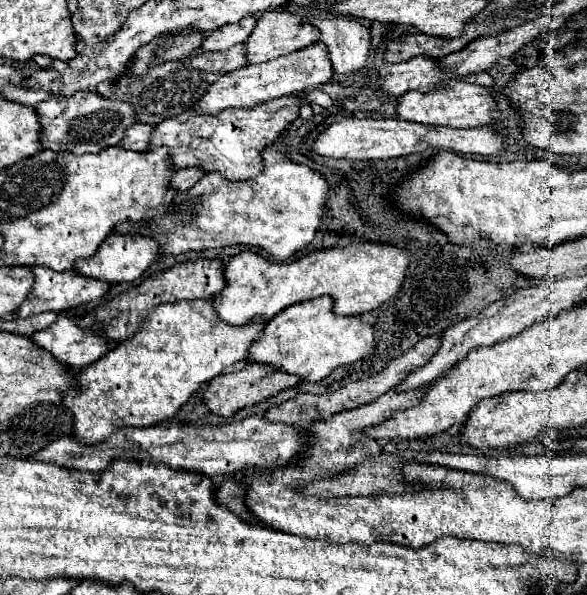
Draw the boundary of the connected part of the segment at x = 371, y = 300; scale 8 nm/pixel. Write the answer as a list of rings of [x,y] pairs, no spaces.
[[[373,241],[313,251],[291,263],[273,261],[257,251],[243,251],[225,263],[227,289],[221,293],[221,299],[215,299],[215,309],[231,325],[243,325],[255,317],[271,319],[289,305],[333,295],[339,315],[361,315],[399,295],[409,263],[411,251],[407,247]]]

